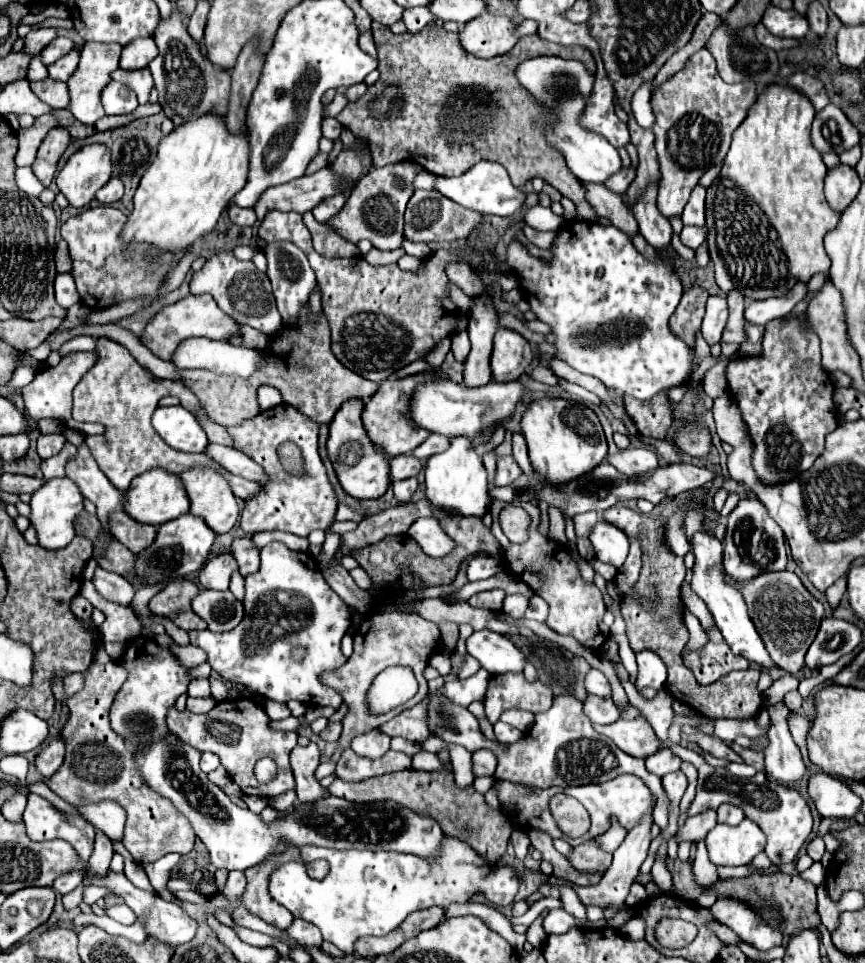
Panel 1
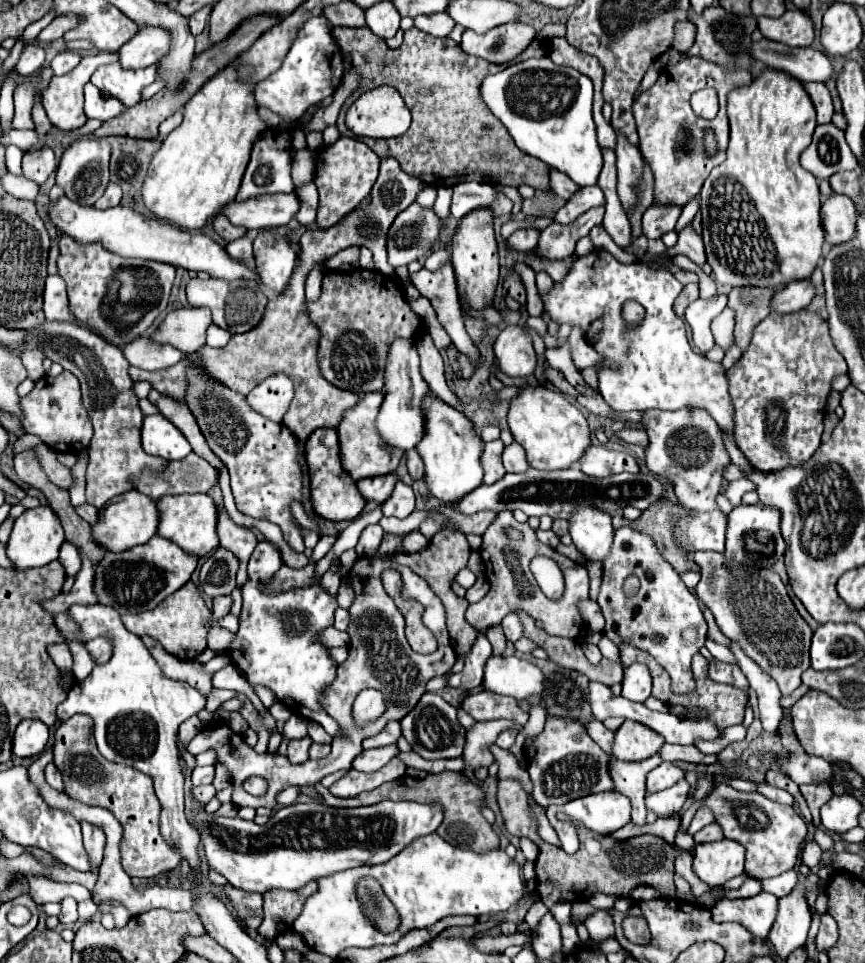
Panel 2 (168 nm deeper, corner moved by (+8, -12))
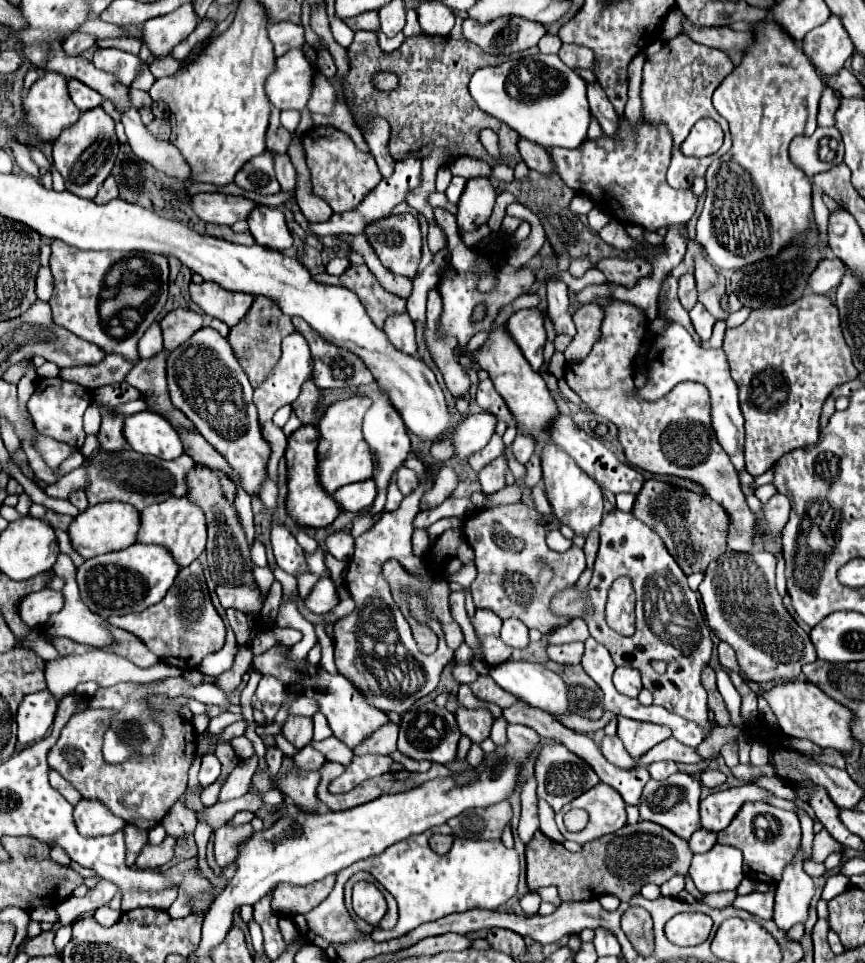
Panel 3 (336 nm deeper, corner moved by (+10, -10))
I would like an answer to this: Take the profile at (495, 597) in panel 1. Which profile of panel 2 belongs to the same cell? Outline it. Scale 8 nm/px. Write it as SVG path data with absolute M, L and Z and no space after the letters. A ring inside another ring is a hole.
M510 511L498 513L496 521L486 529L482 535L482 545L480 553L484 551L484 565L486 565L486 579L490 583L490 591L486 597L478 603L472 603L466 611L466 621L476 627L478 631L486 631L492 625L498 625L508 613L526 613L536 621L542 621L542 627L548 635L558 635L558 637L568 637L568 639L578 639L584 631L586 625L582 621L582 615L576 609L576 603L580 599L588 599L588 573L586 567L580 563L574 563L572 559L560 555L556 549L544 545L538 541L536 531L528 523L518 523ZM506 529L518 529L522 533L522 541L514 541L506 535ZM536 555L546 555L552 557L558 567L564 573L566 579L566 591L562 599L552 601L548 599L542 589L538 587L532 571L530 571L530 559Z

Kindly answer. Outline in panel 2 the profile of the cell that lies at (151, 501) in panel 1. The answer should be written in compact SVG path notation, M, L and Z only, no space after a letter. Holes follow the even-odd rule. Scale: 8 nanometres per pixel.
M126 491L118 497L110 499L108 505L104 505L98 511L98 521L90 525L90 533L92 533L94 541L114 553L120 553L130 547L146 543L150 537L156 535L156 529L158 529L156 503L150 497L144 497L142 493L136 493L136 491Z

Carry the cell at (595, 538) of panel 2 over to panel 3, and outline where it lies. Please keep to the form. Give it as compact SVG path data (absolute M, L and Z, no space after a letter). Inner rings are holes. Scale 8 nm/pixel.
M554 443L552 447L544 447L542 471L546 497L558 521L562 525L568 525L574 531L574 535L582 537L588 537L592 529L598 529L604 517L604 497L598 483L592 483L592 479L588 479L588 475L584 475L584 471L580 471L576 463L572 463L572 459L568 459L568 455L564 455L564 451L560 451Z

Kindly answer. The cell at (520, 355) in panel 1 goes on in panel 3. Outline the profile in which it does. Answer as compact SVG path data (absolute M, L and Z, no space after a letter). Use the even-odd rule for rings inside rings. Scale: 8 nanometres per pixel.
M536 307L516 311L508 319L506 331L514 339L514 343L520 347L520 351L526 357L526 361L530 363L530 367L534 371L540 371L540 367L544 363L542 349L544 349L544 343L546 343L546 331L544 331L544 325L542 325L540 311Z

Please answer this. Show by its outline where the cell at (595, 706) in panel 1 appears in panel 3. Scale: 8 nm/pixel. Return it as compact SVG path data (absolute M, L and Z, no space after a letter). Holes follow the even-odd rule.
M604 735L602 743L600 743L600 749L602 749L604 757L614 765L618 765L618 767L636 767L636 761L626 753L626 749L624 749L624 745L618 737Z

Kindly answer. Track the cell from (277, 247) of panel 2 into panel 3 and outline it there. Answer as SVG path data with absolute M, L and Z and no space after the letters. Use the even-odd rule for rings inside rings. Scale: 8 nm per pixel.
M260 205L248 217L248 225L250 225L250 233L258 245L274 249L274 251L284 251L284 249L292 247L292 235L286 227L282 211Z

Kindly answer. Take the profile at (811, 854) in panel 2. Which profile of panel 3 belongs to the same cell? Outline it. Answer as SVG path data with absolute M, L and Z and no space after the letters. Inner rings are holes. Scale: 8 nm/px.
M822 829L820 833L814 835L814 841L812 841L812 861L816 863L824 863L824 859L832 853L832 851L840 851L842 845L836 843L832 839L832 835L828 835L826 829Z

